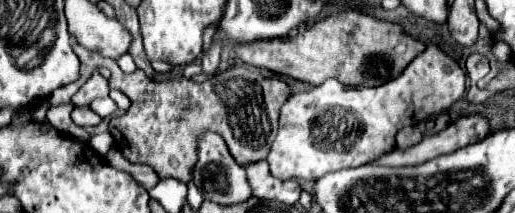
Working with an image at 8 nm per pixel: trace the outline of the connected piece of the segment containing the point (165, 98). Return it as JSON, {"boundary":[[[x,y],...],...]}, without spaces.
{"boundary":[[[81,46],[75,54],[81,60],[81,84],[91,78],[93,70],[105,66],[111,70],[109,88],[117,88],[129,96],[129,110],[119,118],[111,118],[109,132],[119,152],[129,162],[141,162],[155,168],[159,178],[171,176],[181,182],[189,180],[189,168],[197,162],[197,136],[201,136],[203,130],[219,132],[241,166],[267,158],[277,136],[281,106],[291,96],[289,84],[251,66],[229,68],[217,78],[199,84],[187,78],[151,80],[139,68],[133,74],[125,74],[115,60],[101,58]]]}

